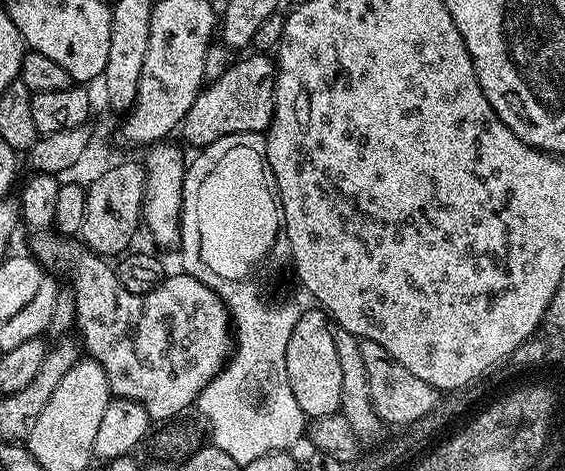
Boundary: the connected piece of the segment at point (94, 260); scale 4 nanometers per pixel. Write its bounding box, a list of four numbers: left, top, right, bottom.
[18,172,234,423]

